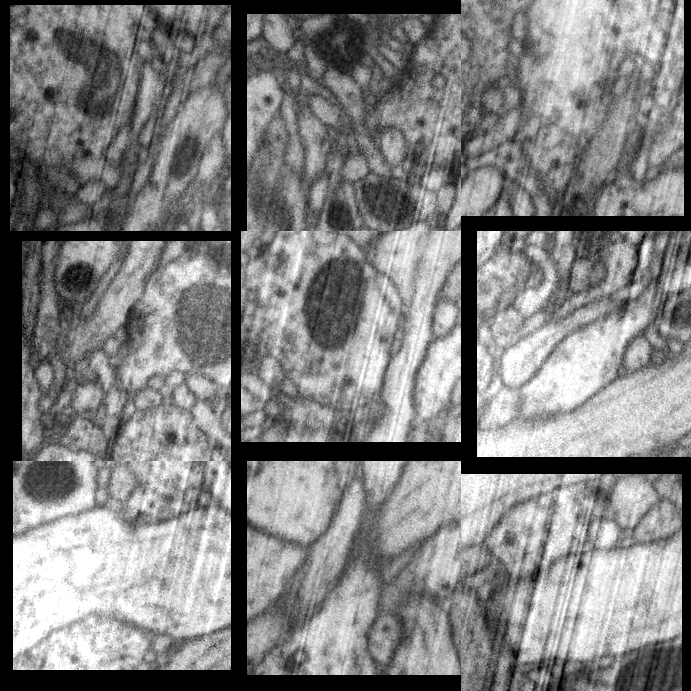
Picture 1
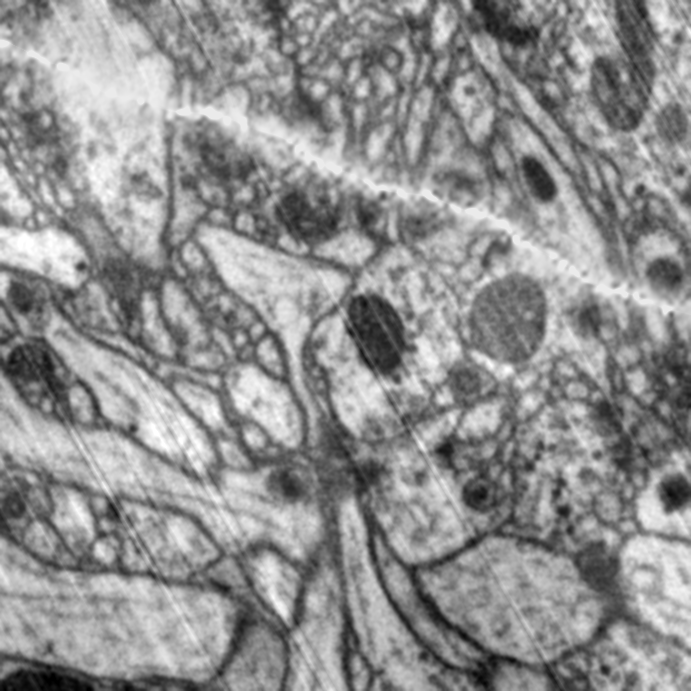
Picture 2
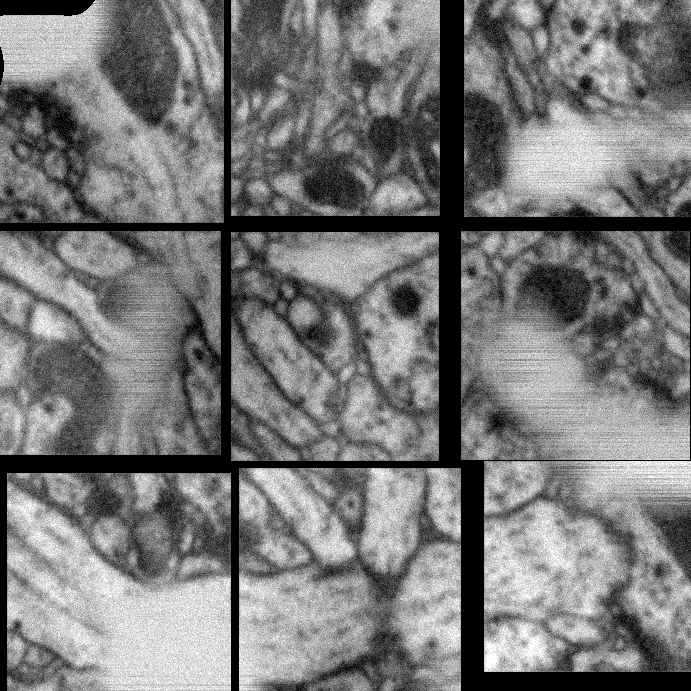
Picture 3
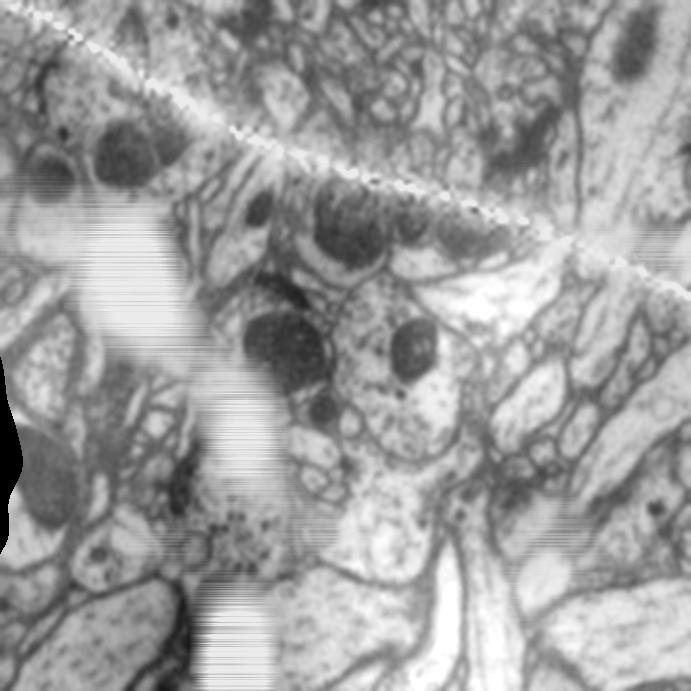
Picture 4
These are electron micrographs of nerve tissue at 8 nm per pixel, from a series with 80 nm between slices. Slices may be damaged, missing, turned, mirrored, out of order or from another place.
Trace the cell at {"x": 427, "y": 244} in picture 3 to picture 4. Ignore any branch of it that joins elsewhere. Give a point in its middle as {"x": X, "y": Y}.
{"x": 492, "y": 308}

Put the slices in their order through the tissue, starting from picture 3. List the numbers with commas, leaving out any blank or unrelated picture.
3, 4, 2, 1

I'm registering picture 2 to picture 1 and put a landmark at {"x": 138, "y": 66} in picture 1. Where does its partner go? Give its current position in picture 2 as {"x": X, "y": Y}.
{"x": 574, "y": 75}

